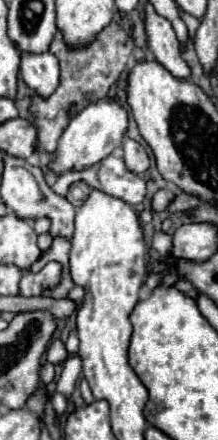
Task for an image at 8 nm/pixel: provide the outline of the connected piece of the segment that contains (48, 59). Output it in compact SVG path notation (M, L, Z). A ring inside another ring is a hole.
M20 53L20 73L30 89L48 97L58 87L58 59L52 53Z

